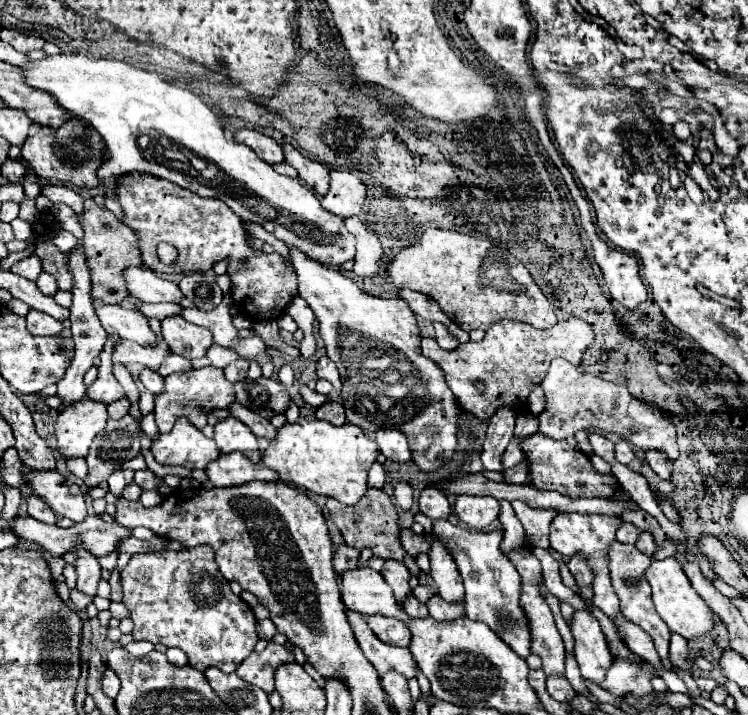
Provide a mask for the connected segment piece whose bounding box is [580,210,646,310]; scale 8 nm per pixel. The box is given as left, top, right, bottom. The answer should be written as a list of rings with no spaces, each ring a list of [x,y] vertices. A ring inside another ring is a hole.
[[[584,210],[580,216],[582,216],[582,226],[592,242],[594,258],[596,258],[596,262],[602,270],[604,282],[610,290],[610,296],[630,310],[636,308],[638,304],[646,302],[646,286],[638,274],[636,258],[632,254],[600,240],[588,210]]]

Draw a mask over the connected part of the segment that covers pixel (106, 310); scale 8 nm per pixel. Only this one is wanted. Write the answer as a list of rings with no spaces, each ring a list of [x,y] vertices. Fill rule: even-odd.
[[[94,300],[92,306],[108,334],[118,334],[120,338],[134,340],[138,344],[150,344],[156,340],[154,332],[148,326],[148,320],[142,312],[132,310],[132,308],[112,306],[102,300]]]

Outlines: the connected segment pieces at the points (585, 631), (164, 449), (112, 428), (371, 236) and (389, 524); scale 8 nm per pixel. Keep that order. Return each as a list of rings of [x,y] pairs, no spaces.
[[[574,610],[568,626],[574,636],[574,654],[582,676],[600,684],[604,672],[608,672],[608,664],[612,664],[612,654],[598,620],[588,610]]]
[[[178,420],[168,436],[160,436],[152,444],[156,462],[166,466],[184,466],[190,470],[206,470],[206,466],[220,456],[216,442],[206,438],[188,420]]]
[[[124,416],[122,420],[108,420],[108,426],[98,434],[86,456],[88,474],[86,486],[98,486],[124,462],[124,452],[134,458],[140,452],[140,440],[136,434],[136,420]]]
[[[356,216],[344,220],[350,234],[356,238],[356,256],[354,256],[354,272],[364,278],[374,278],[380,274],[382,264],[382,246],[374,232],[370,232]]]
[[[370,488],[370,490],[362,496],[362,500],[360,500],[358,504],[354,504],[354,506],[344,506],[344,504],[340,504],[338,500],[328,498],[326,508],[328,508],[328,514],[330,514],[332,522],[334,522],[336,528],[340,530],[340,534],[342,534],[342,538],[344,538],[346,544],[354,544],[354,548],[360,548],[360,550],[368,546],[368,548],[372,548],[372,552],[374,552],[376,556],[380,556],[380,558],[384,558],[384,560],[388,560],[388,558],[400,560],[400,562],[404,562],[404,564],[410,568],[410,572],[412,572],[414,576],[420,574],[420,568],[416,566],[416,560],[414,560],[408,552],[404,552],[404,548],[402,548],[402,544],[400,544],[400,540],[398,540],[398,530],[400,530],[398,512],[396,512],[396,508],[394,508],[390,496],[388,496],[384,490]]]

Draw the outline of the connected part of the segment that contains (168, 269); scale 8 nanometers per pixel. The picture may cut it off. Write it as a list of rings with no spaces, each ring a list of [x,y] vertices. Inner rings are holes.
[[[128,172],[120,178],[118,186],[116,186],[116,198],[122,206],[122,222],[132,228],[138,236],[138,248],[142,252],[142,260],[144,264],[158,274],[188,274],[188,272],[206,272],[210,270],[216,262],[226,260],[228,262],[228,276],[232,280],[232,300],[236,302],[236,310],[254,320],[272,320],[278,318],[280,314],[284,314],[286,306],[290,304],[292,298],[296,298],[298,294],[298,280],[296,280],[296,272],[292,272],[292,266],[276,252],[266,254],[262,250],[252,250],[248,246],[248,234],[244,228],[244,222],[222,202],[216,198],[200,198],[168,180],[150,176],[150,174],[142,174],[142,172]],[[160,242],[168,242],[172,246],[178,248],[178,260],[176,264],[162,264],[160,258],[156,256],[156,246]]]

